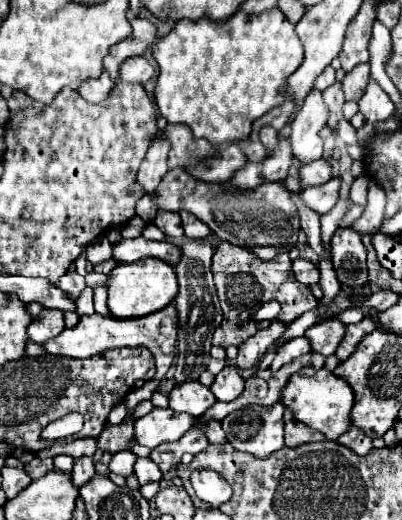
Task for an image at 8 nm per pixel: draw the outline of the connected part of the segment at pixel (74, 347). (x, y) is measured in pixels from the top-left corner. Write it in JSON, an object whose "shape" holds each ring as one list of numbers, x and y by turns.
{"shape":[[167,306,167,310,159,310,155,314,147,314,143,318,111,318,111,316,81,316,79,324,75,328,65,328,63,334,43,342,43,348,47,354,53,356,69,356,69,358,89,358,91,354,99,354,99,350,109,350,115,346,145,346,151,350,155,362,157,362,157,374,155,380,161,382,167,374,173,356,175,356,175,342,177,342,177,318,175,318,175,306]]}

